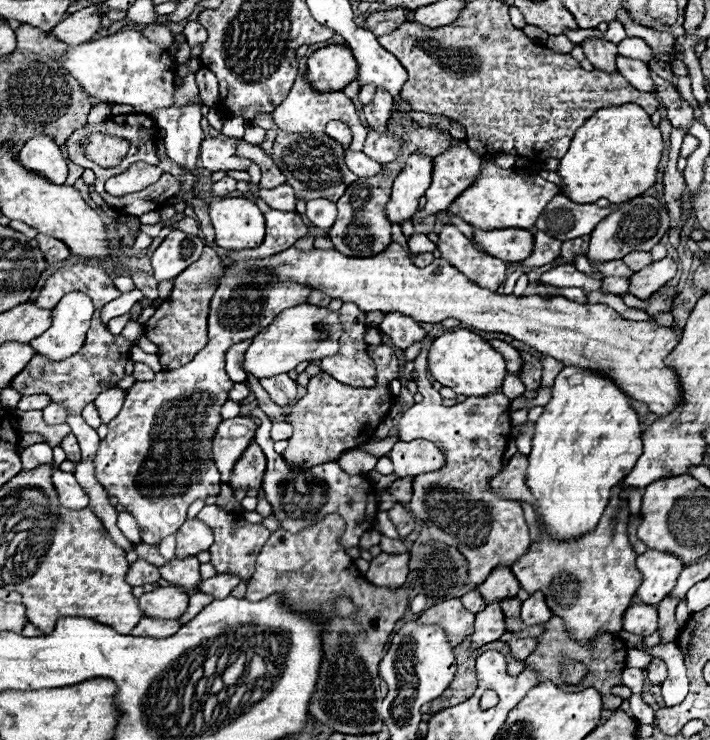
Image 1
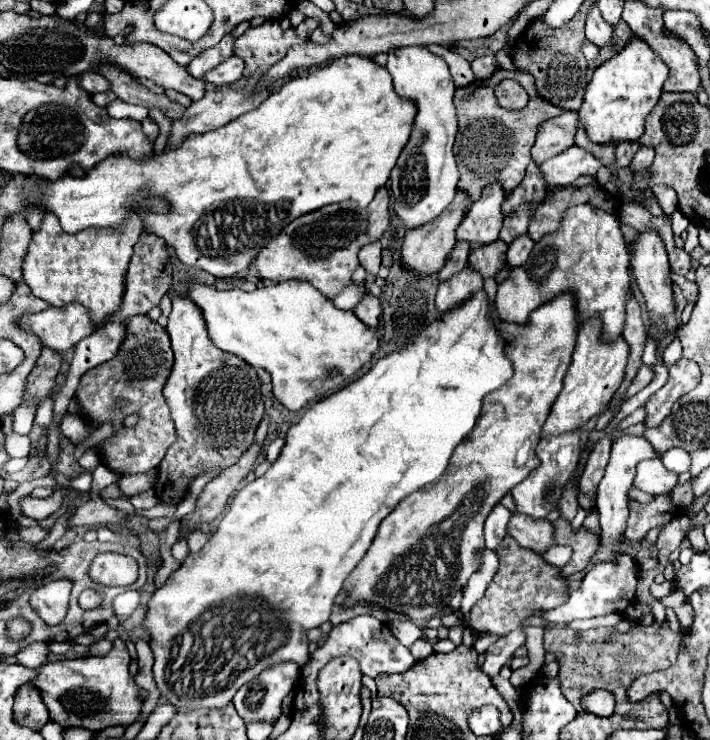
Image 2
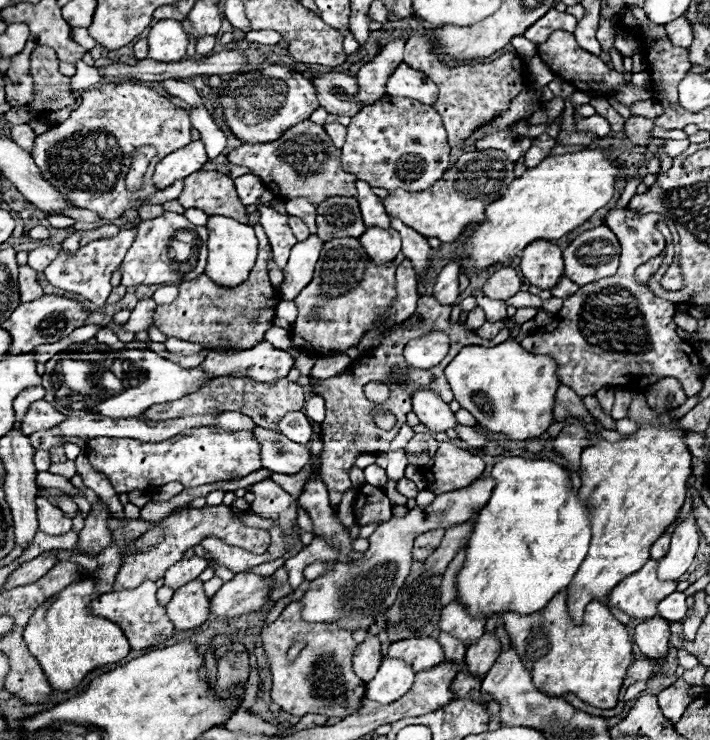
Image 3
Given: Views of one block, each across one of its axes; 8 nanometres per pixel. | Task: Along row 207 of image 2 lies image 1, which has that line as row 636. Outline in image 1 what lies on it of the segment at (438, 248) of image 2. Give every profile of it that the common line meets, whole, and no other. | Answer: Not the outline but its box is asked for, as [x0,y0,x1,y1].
[418,598,476,646]

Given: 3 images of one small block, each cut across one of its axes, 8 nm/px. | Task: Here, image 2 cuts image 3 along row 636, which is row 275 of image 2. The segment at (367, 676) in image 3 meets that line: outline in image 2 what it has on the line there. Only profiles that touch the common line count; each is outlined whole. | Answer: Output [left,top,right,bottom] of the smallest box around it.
[360,242,382,276]

